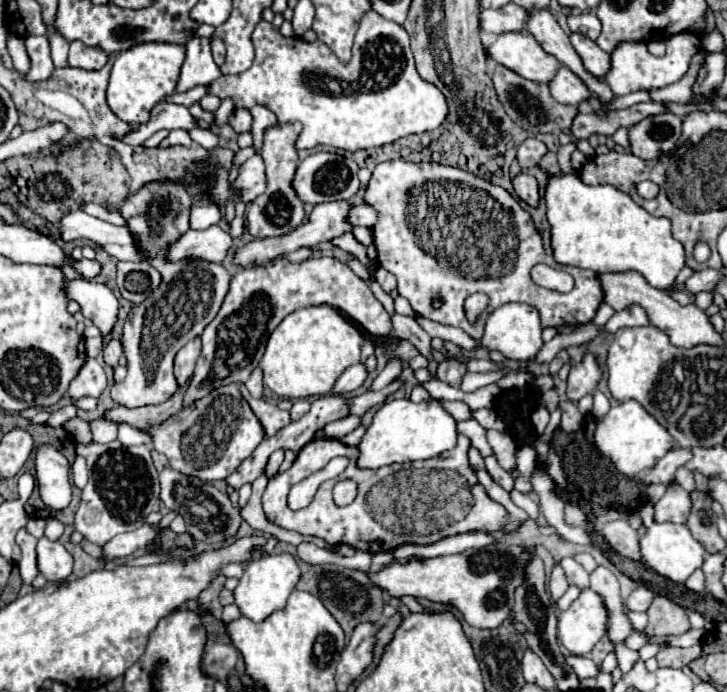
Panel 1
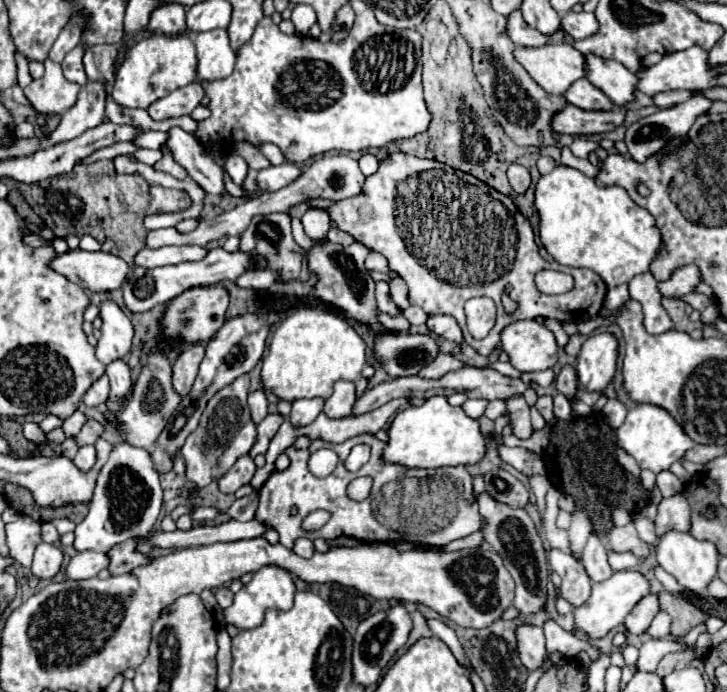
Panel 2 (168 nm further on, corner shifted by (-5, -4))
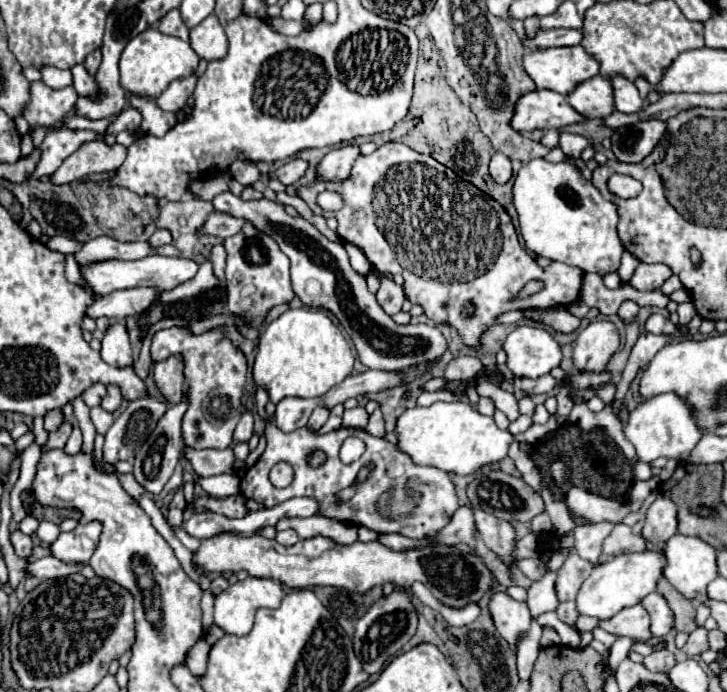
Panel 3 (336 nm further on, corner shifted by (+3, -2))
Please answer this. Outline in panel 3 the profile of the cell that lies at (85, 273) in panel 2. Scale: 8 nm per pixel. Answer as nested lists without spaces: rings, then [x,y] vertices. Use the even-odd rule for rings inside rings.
[[[148,255],[136,261],[102,261],[96,265],[82,267],[84,279],[90,283],[96,295],[110,295],[116,289],[132,289],[132,287],[154,287],[160,293],[170,291],[186,281],[190,281],[198,271],[198,263],[190,257],[166,257],[166,255]]]

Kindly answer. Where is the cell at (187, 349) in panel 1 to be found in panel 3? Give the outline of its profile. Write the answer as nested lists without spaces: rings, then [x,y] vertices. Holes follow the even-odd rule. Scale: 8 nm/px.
[[[174,355],[162,363],[154,365],[154,381],[158,391],[168,403],[180,403],[184,397],[184,361],[180,355]]]

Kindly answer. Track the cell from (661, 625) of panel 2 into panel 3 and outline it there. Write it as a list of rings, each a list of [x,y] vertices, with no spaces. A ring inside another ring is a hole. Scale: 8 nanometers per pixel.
[[[654,591],[648,597],[644,597],[644,601],[640,605],[648,611],[648,615],[652,619],[652,633],[656,637],[668,635],[670,629],[674,627],[674,613],[668,607],[668,601],[660,593]]]

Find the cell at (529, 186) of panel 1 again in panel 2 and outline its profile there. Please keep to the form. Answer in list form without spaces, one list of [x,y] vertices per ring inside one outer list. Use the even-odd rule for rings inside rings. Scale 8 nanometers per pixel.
[[[512,165],[508,169],[508,179],[510,179],[510,185],[512,189],[518,193],[518,195],[524,195],[532,183],[532,177],[530,177],[530,171],[522,165]]]

